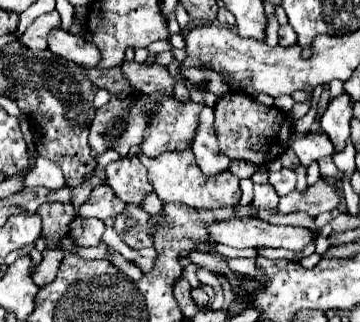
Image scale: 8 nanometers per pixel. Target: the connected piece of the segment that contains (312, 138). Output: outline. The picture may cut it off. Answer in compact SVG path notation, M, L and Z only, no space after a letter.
M323 131L301 137L301 139L293 139L291 149L297 153L303 167L309 167L311 161L317 161L321 157L329 157L335 153L333 143L329 141L329 137Z

